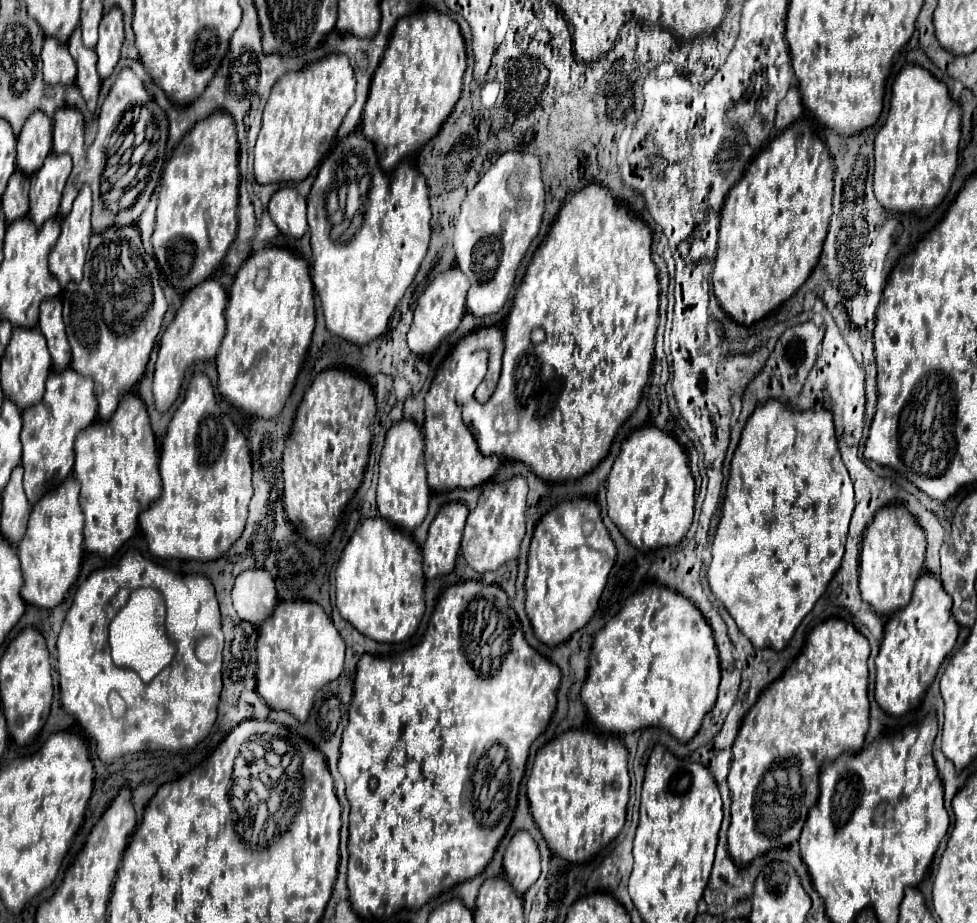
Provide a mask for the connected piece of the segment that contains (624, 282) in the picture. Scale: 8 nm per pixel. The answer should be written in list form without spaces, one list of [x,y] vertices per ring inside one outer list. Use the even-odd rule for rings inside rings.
[[[588,184],[582,190],[570,194],[566,198],[566,202],[562,204],[558,218],[554,222],[554,226],[550,228],[544,244],[534,252],[532,262],[526,270],[526,276],[514,296],[514,304],[512,310],[508,314],[508,324],[506,324],[506,332],[504,332],[504,364],[502,364],[502,378],[498,382],[496,392],[492,394],[492,398],[484,404],[480,402],[470,402],[470,398],[464,404],[466,416],[464,420],[468,422],[468,426],[472,428],[474,438],[478,440],[480,452],[484,456],[500,456],[506,460],[518,460],[522,464],[526,464],[538,478],[546,480],[546,482],[566,482],[568,480],[578,480],[584,474],[592,472],[608,454],[620,424],[626,422],[630,418],[630,414],[636,410],[642,390],[648,382],[648,374],[652,368],[652,360],[654,360],[654,334],[658,328],[658,294],[660,294],[660,284],[658,284],[658,270],[652,262],[652,232],[650,228],[640,222],[638,218],[632,218],[628,214],[628,210],[622,210],[616,200],[610,196],[610,192],[600,186],[600,184]],[[534,328],[542,328],[546,334],[546,340],[538,346],[532,344],[530,340],[530,332]]]

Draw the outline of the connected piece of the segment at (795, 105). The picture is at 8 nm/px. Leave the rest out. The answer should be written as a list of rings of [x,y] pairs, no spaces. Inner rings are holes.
[[[792,86],[788,90],[788,94],[784,96],[784,100],[780,100],[778,104],[778,112],[776,112],[776,128],[778,130],[784,130],[788,128],[792,122],[796,122],[802,114],[804,106],[802,106],[802,100],[800,100],[800,92],[796,86]]]

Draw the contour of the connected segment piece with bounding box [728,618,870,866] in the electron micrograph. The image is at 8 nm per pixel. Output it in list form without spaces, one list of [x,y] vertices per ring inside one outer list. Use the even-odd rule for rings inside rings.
[[[830,618],[818,624],[794,664],[772,682],[750,708],[734,742],[734,762],[730,764],[728,786],[732,794],[732,822],[728,830],[728,850],[736,866],[748,866],[756,856],[774,848],[798,842],[808,810],[820,794],[820,768],[832,764],[840,752],[860,752],[868,732],[868,640],[846,620]]]

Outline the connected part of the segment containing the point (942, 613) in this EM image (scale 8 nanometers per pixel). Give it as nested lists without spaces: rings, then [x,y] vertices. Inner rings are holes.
[[[922,574],[912,600],[888,620],[876,658],[876,702],[886,714],[904,716],[922,702],[942,662],[952,652],[958,630],[960,626],[952,616],[952,598],[944,592],[942,582],[930,574]]]

